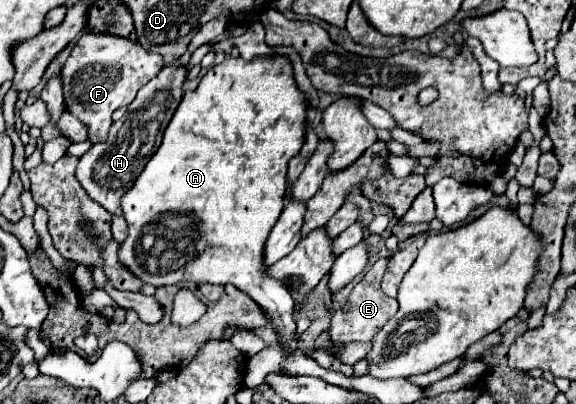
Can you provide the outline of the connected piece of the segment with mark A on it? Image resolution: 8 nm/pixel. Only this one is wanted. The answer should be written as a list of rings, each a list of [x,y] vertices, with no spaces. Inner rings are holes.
[[[278,54],[278,60],[242,60],[242,56],[238,56],[238,58],[226,58],[222,64],[218,64],[218,66],[214,66],[214,68],[210,68],[208,72],[206,72],[206,76],[200,80],[200,84],[198,84],[198,88],[196,90],[192,90],[192,92],[184,92],[184,96],[182,96],[182,102],[180,102],[180,106],[176,108],[176,112],[174,112],[174,116],[172,116],[172,120],[170,120],[170,124],[166,126],[166,130],[164,130],[164,138],[162,138],[162,144],[160,144],[160,148],[156,150],[156,154],[150,158],[150,162],[146,164],[146,168],[142,170],[142,174],[138,176],[138,180],[134,182],[134,186],[126,192],[126,196],[122,196],[122,210],[124,210],[124,218],[126,218],[126,222],[128,222],[128,238],[122,242],[122,246],[120,246],[120,262],[124,264],[124,266],[128,266],[128,270],[132,270],[138,278],[144,278],[144,282],[146,284],[152,284],[152,286],[164,286],[164,284],[178,284],[178,282],[186,282],[186,280],[192,280],[192,282],[196,282],[196,284],[204,284],[204,282],[210,282],[210,284],[234,284],[236,288],[240,288],[242,292],[246,292],[254,302],[258,302],[260,306],[262,306],[262,310],[266,310],[266,314],[270,316],[270,320],[272,320],[272,324],[276,326],[276,332],[278,332],[278,336],[280,336],[280,340],[282,340],[282,344],[286,344],[290,350],[294,350],[296,348],[296,322],[294,322],[294,318],[292,318],[292,308],[294,308],[294,300],[290,300],[290,292],[286,290],[286,288],[282,288],[282,284],[278,282],[278,280],[268,280],[268,266],[264,264],[264,244],[266,244],[266,240],[268,240],[268,234],[270,234],[270,230],[272,230],[272,226],[276,224],[276,220],[278,220],[278,216],[280,216],[280,212],[282,212],[282,208],[284,208],[284,194],[286,194],[286,170],[288,170],[288,162],[290,162],[290,158],[294,158],[296,156],[296,152],[302,148],[302,144],[304,144],[304,140],[306,140],[306,128],[308,128],[308,112],[310,112],[310,104],[308,104],[308,96],[298,88],[298,84],[296,84],[296,80],[294,80],[294,66],[292,66],[292,60],[288,58],[288,56],[284,56],[284,54]],[[170,210],[176,210],[176,212],[194,212],[198,218],[200,218],[200,238],[198,238],[198,228],[196,230],[192,230],[192,232],[164,232],[164,224],[160,224],[162,220],[158,220],[158,216],[160,214],[164,214],[164,212],[170,212]],[[158,220],[158,224],[154,224],[154,228],[146,228],[146,240],[154,240],[154,256],[158,256],[158,264],[162,264],[160,268],[148,268],[146,266],[146,262],[138,256],[138,250],[136,250],[136,244],[138,244],[138,238],[140,238],[140,234],[142,234],[142,228],[148,224],[148,222],[156,222]]]

